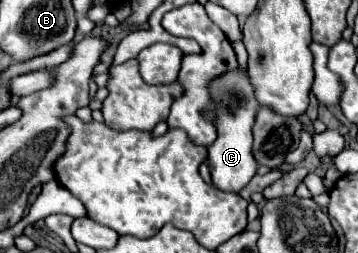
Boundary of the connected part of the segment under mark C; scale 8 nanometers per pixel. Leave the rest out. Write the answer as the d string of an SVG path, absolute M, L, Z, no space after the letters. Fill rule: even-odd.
M234 69L210 85L212 97L216 101L216 127L218 139L212 147L208 147L208 163L212 185L226 193L240 193L248 181L256 175L258 163L252 157L252 123L258 111L258 103L254 99L252 87L248 85L246 71Z

